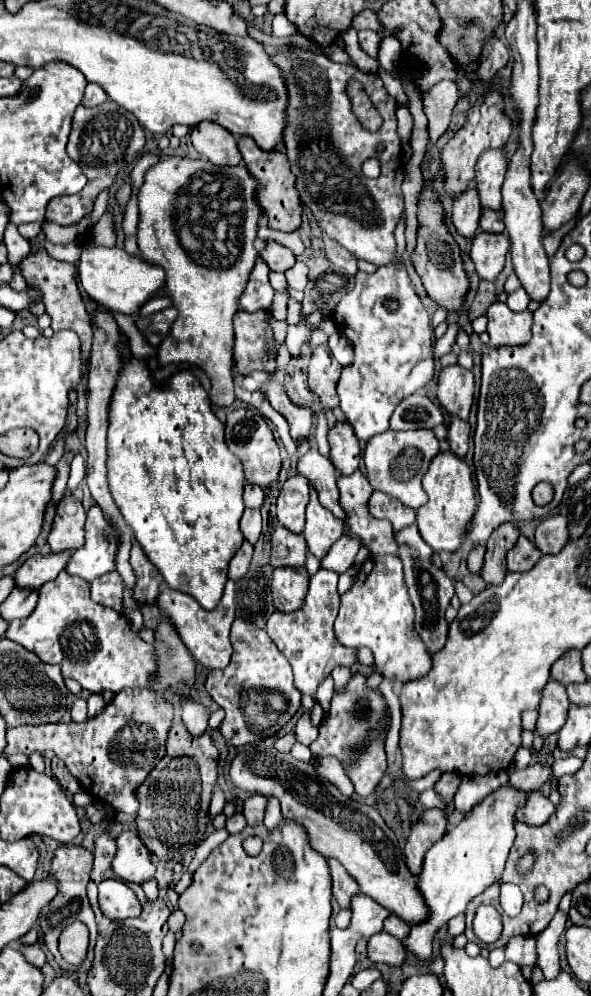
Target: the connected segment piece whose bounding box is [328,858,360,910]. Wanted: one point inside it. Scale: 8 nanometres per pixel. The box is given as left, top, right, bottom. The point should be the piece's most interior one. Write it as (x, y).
(344, 887)

